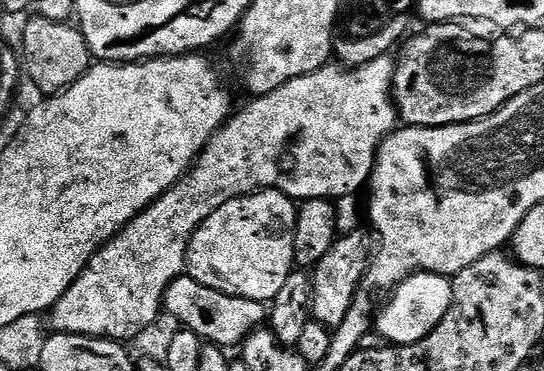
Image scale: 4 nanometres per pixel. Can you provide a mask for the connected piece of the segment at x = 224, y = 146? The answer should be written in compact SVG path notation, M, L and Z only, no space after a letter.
M392 55L380 56L358 68L346 68L340 63L330 62L325 67L319 69L318 72L312 72L303 78L295 78L291 82L279 86L279 90L271 90L271 94L250 99L248 101L250 104L246 108L238 107L230 115L229 119L226 120L222 128L209 139L205 149L194 160L193 167L182 176L179 183L171 186L171 190L163 193L147 210L140 212L115 239L108 240L94 254L89 265L79 274L79 278L65 291L63 298L59 298L59 302L53 304L51 311L48 313L47 319L53 323L53 326L51 326L52 331L66 332L76 336L99 336L118 342L130 342L129 340L135 339L140 332L147 331L156 322L157 315L162 315L165 291L169 289L171 282L178 280L185 272L185 255L195 230L199 230L199 226L203 221L211 218L211 214L215 214L215 210L219 210L219 206L227 206L227 202L231 202L235 198L251 196L254 192L260 192L266 188L273 188L284 196L288 196L294 202L304 202L307 200L331 200L336 202L344 196L358 195L362 191L360 188L364 189L369 183L369 175L372 172L372 164L377 157L379 146L395 131L399 124L399 113L396 104L393 103L394 67L395 60Z

